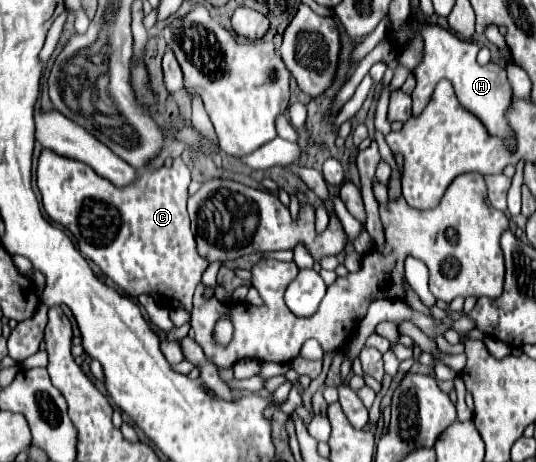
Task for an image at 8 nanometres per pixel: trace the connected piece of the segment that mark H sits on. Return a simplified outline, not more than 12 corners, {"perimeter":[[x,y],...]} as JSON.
{"perimeter":[[416,24],[424,58],[414,72],[414,116],[450,80],[490,136],[516,150],[506,118],[514,96],[506,68],[480,66],[478,44]]}

